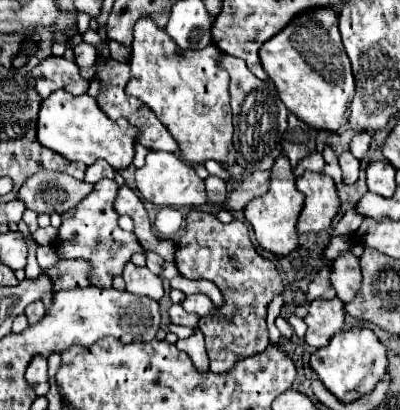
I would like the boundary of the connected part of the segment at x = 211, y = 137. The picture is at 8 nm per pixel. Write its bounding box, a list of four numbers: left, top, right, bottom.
[125,17,235,163]

